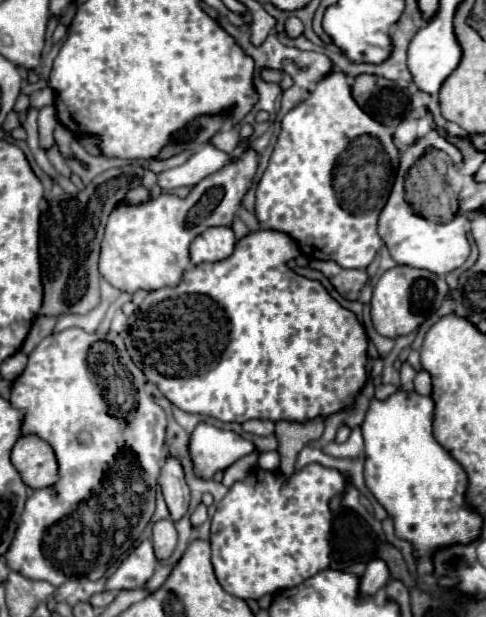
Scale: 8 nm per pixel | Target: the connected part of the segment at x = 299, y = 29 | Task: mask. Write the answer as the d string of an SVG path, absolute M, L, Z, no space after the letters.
M295 16L287 18L287 22L285 22L285 34L287 34L289 38L301 36L301 34L303 34L303 22L301 22L299 18L295 18Z

